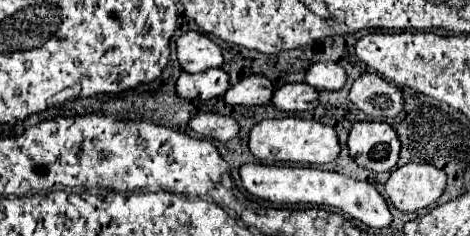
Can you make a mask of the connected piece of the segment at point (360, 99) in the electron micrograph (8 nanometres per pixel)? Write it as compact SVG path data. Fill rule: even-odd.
M361 74L351 90L349 100L363 110L367 116L377 120L381 118L395 118L403 110L403 96L393 84L389 84L379 74Z

